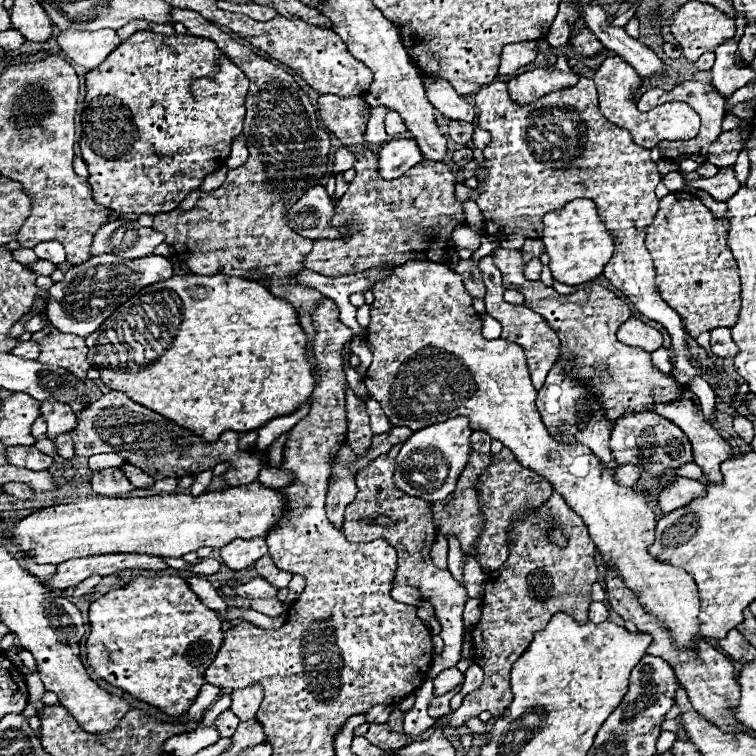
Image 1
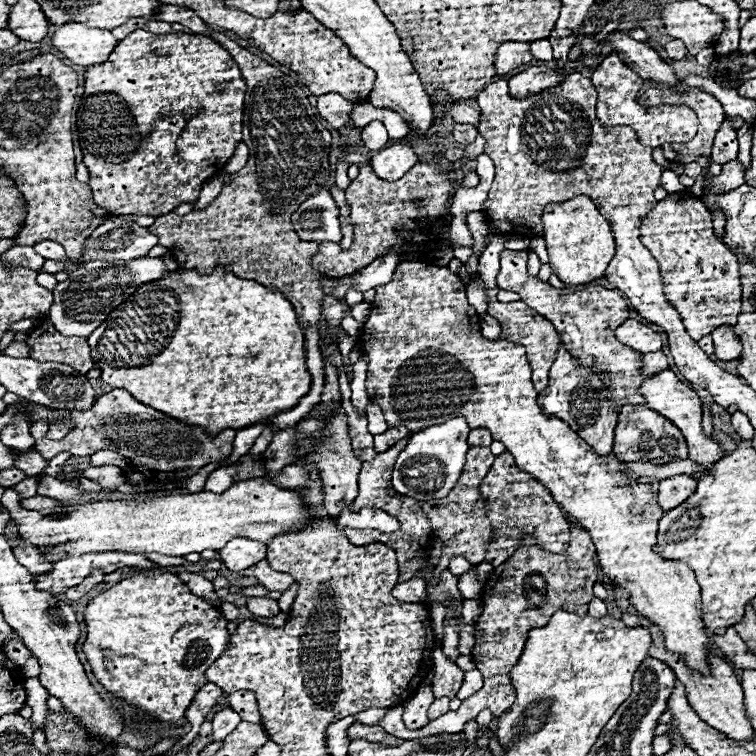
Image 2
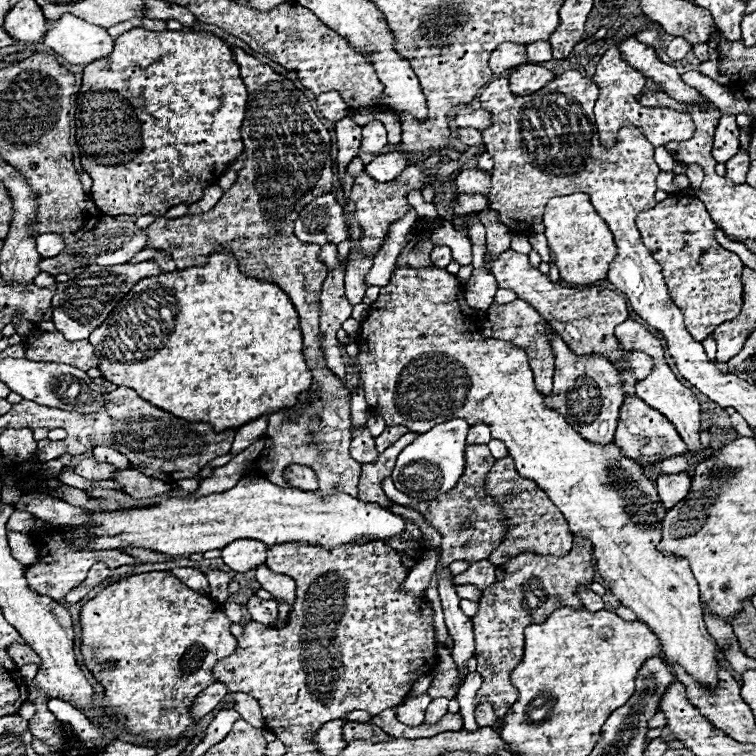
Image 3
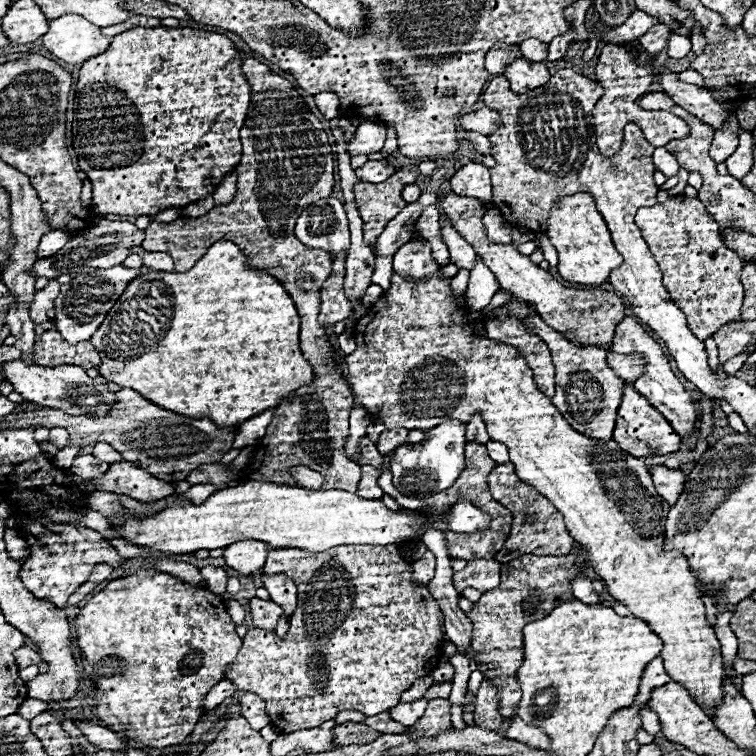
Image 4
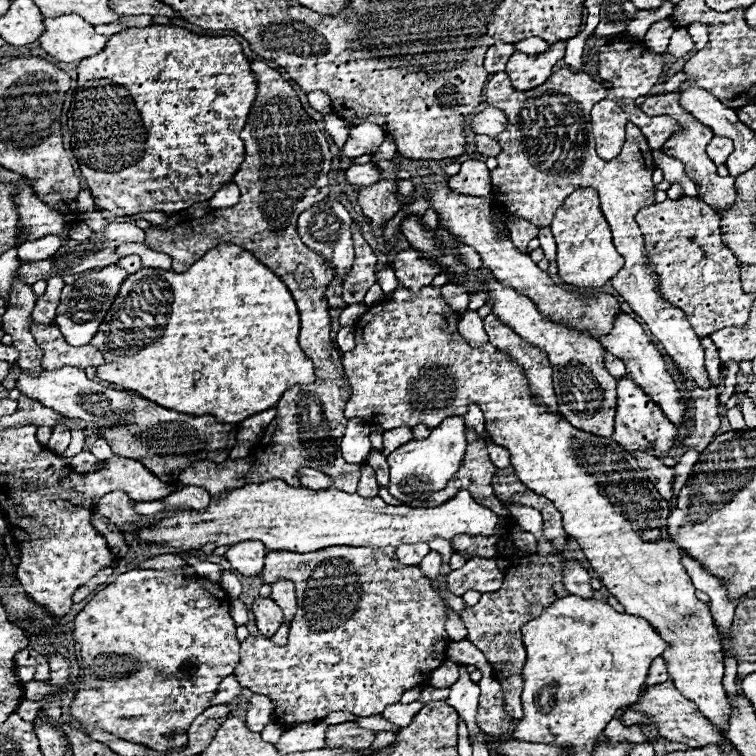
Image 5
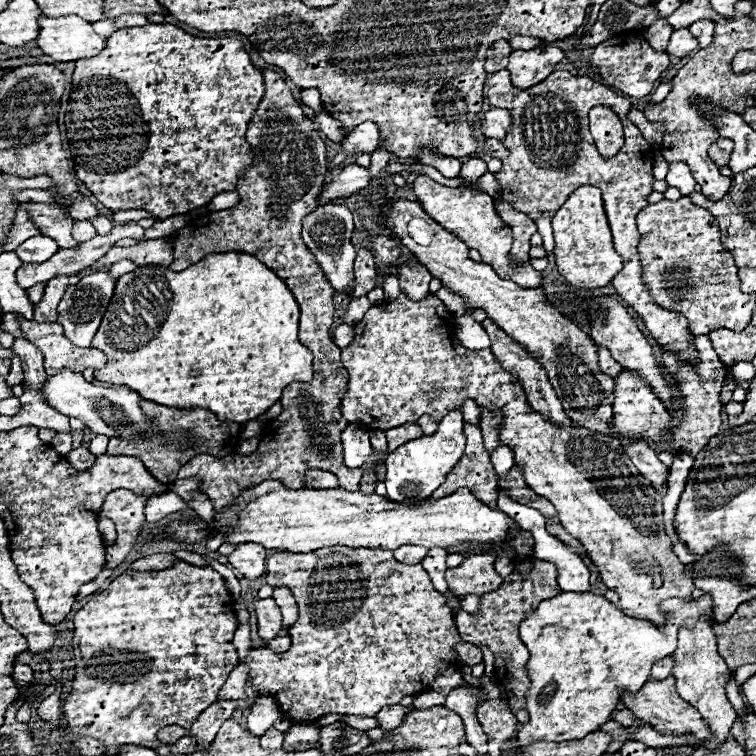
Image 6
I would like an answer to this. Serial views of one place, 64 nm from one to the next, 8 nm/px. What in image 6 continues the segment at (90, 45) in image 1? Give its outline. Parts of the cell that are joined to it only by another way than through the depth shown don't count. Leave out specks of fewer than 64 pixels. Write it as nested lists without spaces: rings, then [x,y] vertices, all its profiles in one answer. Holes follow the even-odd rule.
[[[70,14],[60,18],[40,16],[40,36],[36,42],[38,48],[56,62],[76,62],[80,58],[96,56],[104,48],[106,38],[98,36],[90,22]]]

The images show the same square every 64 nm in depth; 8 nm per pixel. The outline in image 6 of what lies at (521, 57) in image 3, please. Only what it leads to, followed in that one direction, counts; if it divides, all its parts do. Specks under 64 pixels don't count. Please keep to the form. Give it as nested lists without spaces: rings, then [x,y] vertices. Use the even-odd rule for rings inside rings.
[[[498,40],[496,44],[492,44],[486,54],[486,70],[492,74],[492,72],[498,72],[500,68],[506,68],[510,52],[512,52],[512,46],[506,40]]]

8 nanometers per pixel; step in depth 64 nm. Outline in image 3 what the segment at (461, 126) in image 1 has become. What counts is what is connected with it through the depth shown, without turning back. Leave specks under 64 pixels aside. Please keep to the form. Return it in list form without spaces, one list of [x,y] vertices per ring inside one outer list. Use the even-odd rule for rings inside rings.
[[[458,128],[458,140],[464,142],[466,146],[480,146],[482,144],[482,136],[474,128]]]

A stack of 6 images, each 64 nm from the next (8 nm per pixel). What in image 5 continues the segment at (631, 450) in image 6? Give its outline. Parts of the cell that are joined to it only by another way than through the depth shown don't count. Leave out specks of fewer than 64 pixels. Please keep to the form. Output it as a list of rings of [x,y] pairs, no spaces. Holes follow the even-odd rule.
[[[636,452],[634,454],[638,464],[648,472],[652,484],[656,486],[656,490],[660,492],[662,498],[666,500],[672,500],[672,494],[674,494],[674,478],[676,478],[676,470],[674,468],[668,468],[660,462],[660,458],[648,454],[648,452]]]

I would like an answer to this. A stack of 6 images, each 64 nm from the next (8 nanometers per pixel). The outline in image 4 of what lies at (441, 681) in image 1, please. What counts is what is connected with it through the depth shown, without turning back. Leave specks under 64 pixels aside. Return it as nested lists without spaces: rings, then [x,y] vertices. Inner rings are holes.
[[[446,680],[446,682],[433,683],[426,691],[426,698],[428,700],[434,700],[434,698],[448,698],[452,692],[452,680]]]

